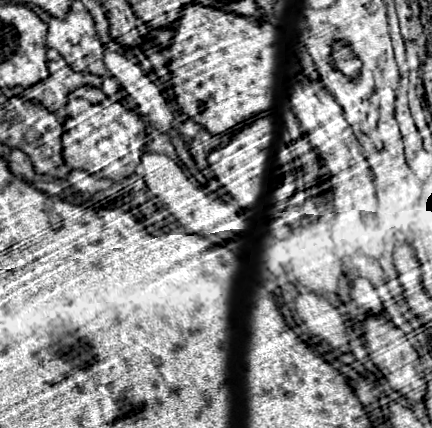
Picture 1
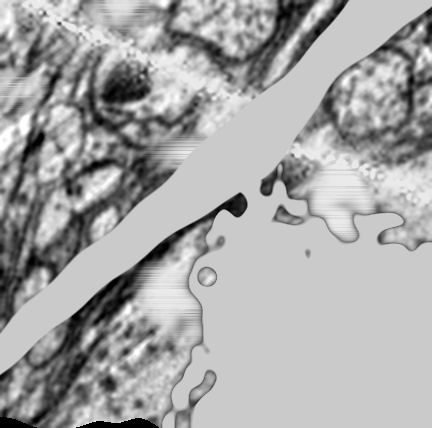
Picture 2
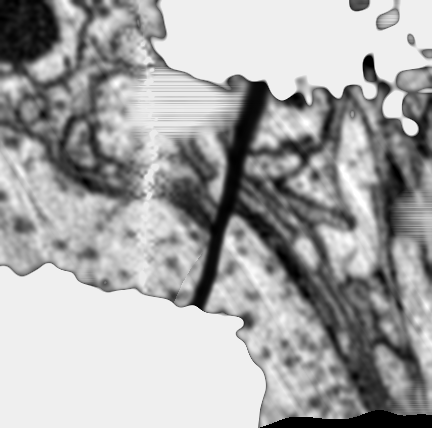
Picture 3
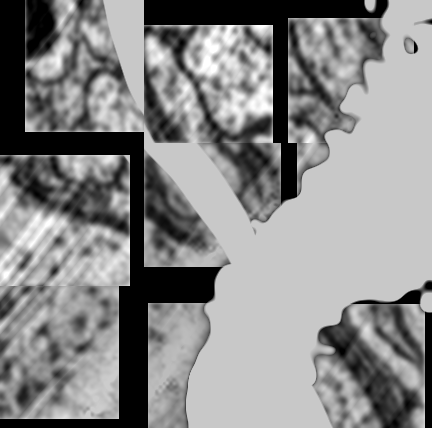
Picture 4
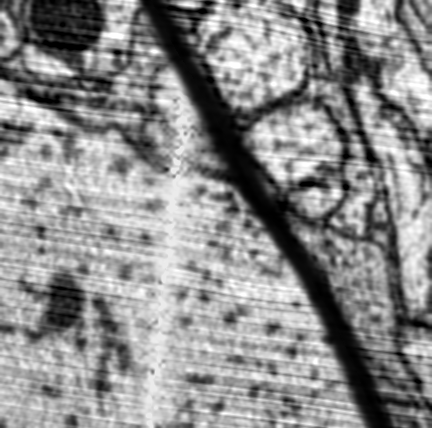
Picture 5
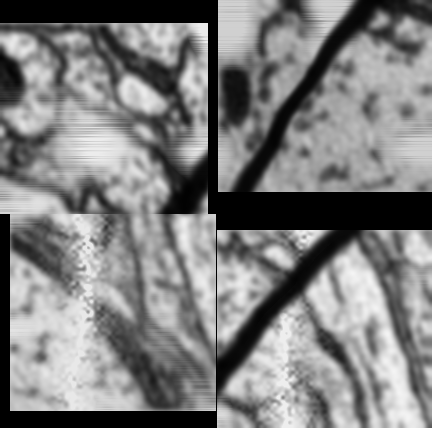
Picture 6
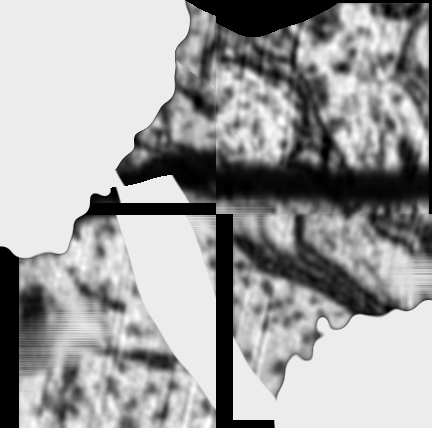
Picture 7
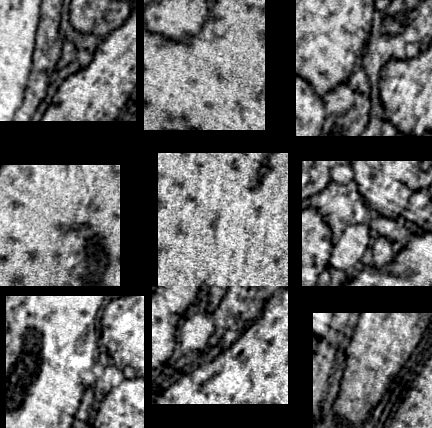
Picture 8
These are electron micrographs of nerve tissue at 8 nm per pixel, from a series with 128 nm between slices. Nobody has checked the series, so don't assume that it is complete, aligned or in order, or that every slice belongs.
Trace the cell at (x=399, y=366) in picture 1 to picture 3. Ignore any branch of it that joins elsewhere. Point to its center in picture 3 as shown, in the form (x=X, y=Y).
(x=396, y=380)

